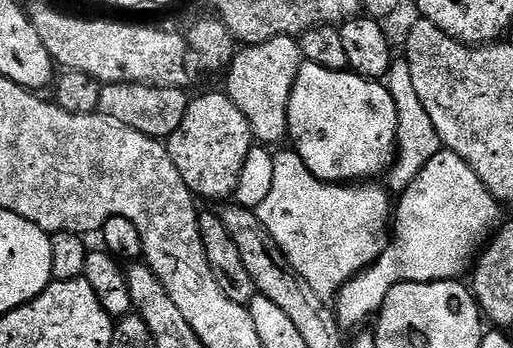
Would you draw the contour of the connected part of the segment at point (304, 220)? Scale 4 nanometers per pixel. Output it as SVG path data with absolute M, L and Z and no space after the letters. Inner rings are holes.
M292 151L286 153L277 153L274 156L274 179L272 180L271 191L268 192L267 199L263 200L261 206L255 210L257 218L263 223L263 227L271 235L271 239L275 239L275 243L283 251L285 258L291 263L291 267L295 267L295 271L305 280L307 287L311 287L311 291L315 291L315 295L326 299L336 298L340 289L342 289L350 279L357 273L373 265L379 260L381 253L384 252L387 244L387 234L391 229L391 203L389 207L389 197L383 190L377 186L377 183L334 183L331 181L321 181L315 175L311 175L311 171L307 171L307 167L303 163L303 159L299 159L299 155Z

